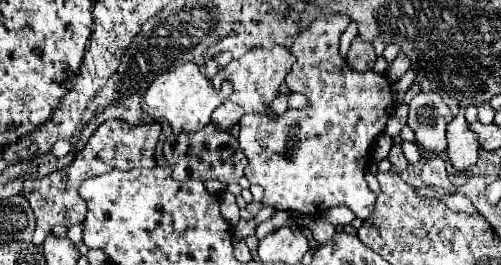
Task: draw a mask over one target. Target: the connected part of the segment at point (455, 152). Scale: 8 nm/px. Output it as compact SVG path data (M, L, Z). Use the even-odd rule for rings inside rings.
M460 112L448 124L448 148L446 156L448 162L454 166L456 172L468 172L478 160L478 142L474 142L474 132L470 130L464 112Z

